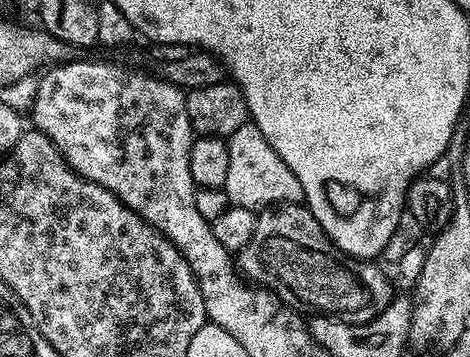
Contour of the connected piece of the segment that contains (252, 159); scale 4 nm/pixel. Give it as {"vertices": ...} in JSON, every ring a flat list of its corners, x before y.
{"vertices":[[253,122,241,124,227,139,230,166,227,167,227,183,224,191,231,207,260,212,278,204,300,204,304,200,302,184,279,155,263,139]]}

